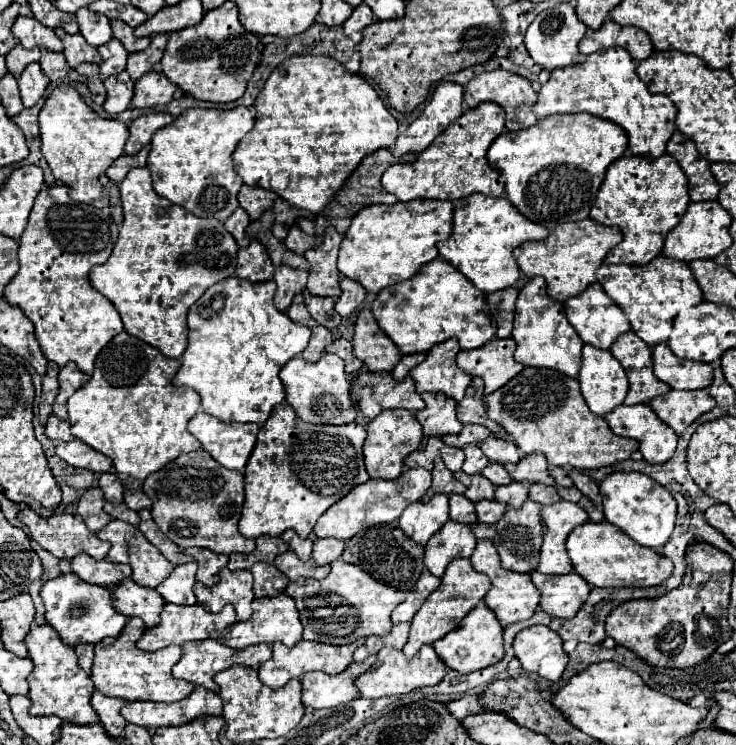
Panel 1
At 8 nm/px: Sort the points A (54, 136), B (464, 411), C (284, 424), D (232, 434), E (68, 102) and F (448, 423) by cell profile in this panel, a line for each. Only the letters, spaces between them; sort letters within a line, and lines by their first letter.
A E
B
C
D
F

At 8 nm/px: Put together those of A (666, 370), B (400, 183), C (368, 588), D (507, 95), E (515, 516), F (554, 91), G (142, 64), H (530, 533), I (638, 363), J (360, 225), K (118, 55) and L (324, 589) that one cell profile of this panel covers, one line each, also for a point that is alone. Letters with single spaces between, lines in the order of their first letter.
A
B
C L
D
E H
F
G
I
J
K

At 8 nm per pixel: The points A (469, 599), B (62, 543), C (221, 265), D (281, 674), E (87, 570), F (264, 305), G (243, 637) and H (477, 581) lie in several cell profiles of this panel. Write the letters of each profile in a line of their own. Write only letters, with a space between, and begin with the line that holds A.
A H
B
C
D
E
F
G

